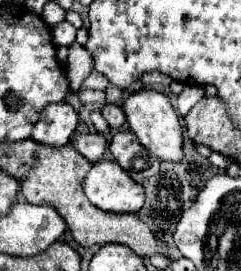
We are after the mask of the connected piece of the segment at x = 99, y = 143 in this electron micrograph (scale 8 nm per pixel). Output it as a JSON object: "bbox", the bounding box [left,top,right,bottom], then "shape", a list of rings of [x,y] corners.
{"bbox":[69,132,107,162],"shape":[[[75,132],[69,144],[71,144],[73,148],[77,148],[77,150],[79,150],[87,160],[91,160],[91,162],[101,160],[101,156],[103,156],[103,152],[105,152],[105,148],[107,148],[107,140],[105,140],[105,136],[99,134],[99,132],[87,132],[87,134]]]}

